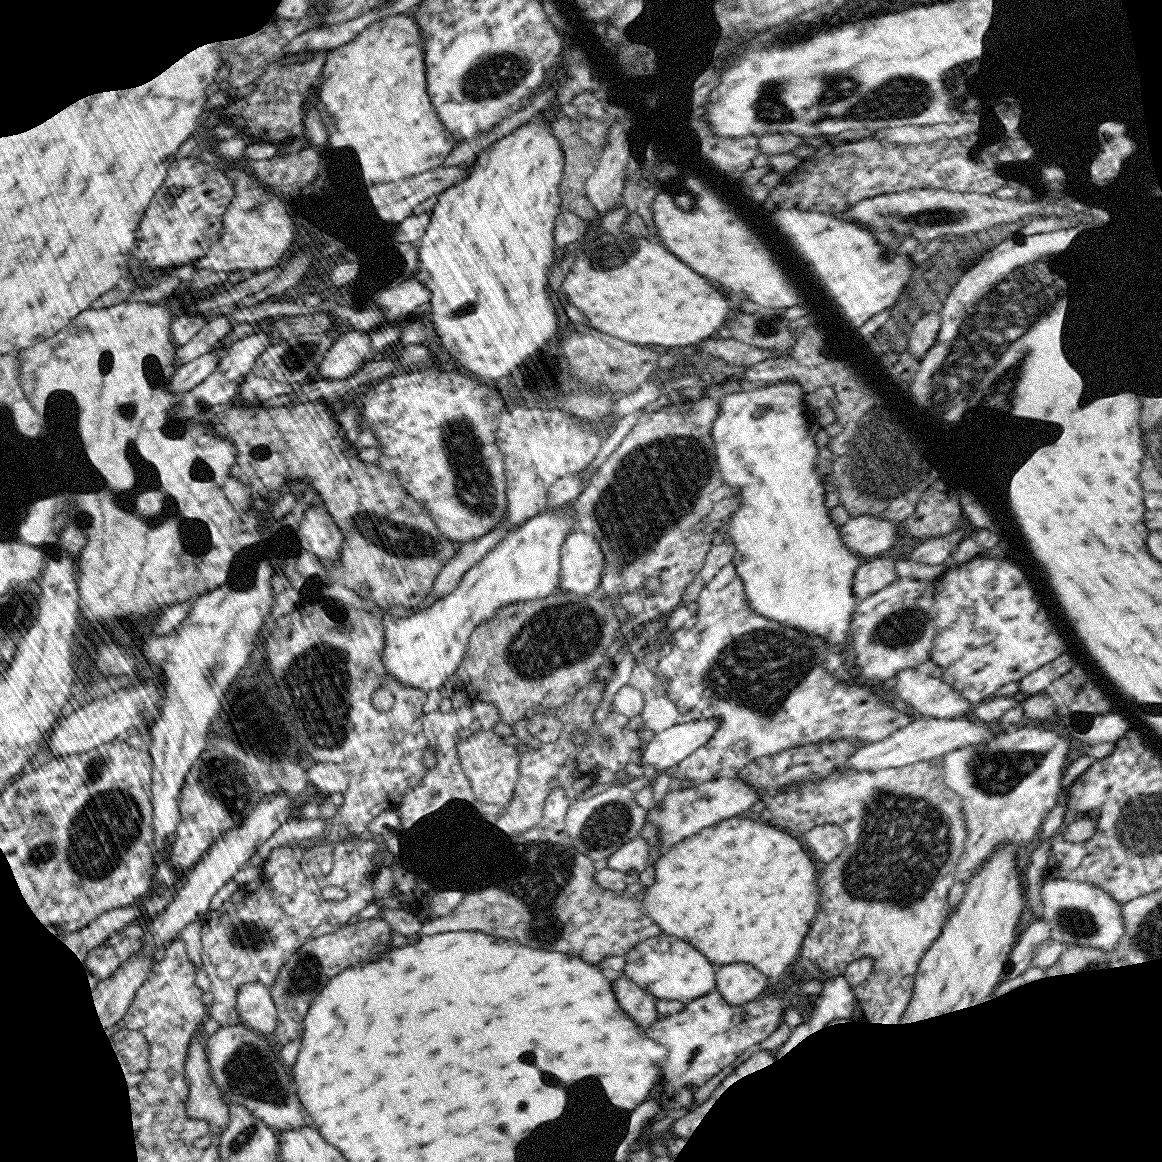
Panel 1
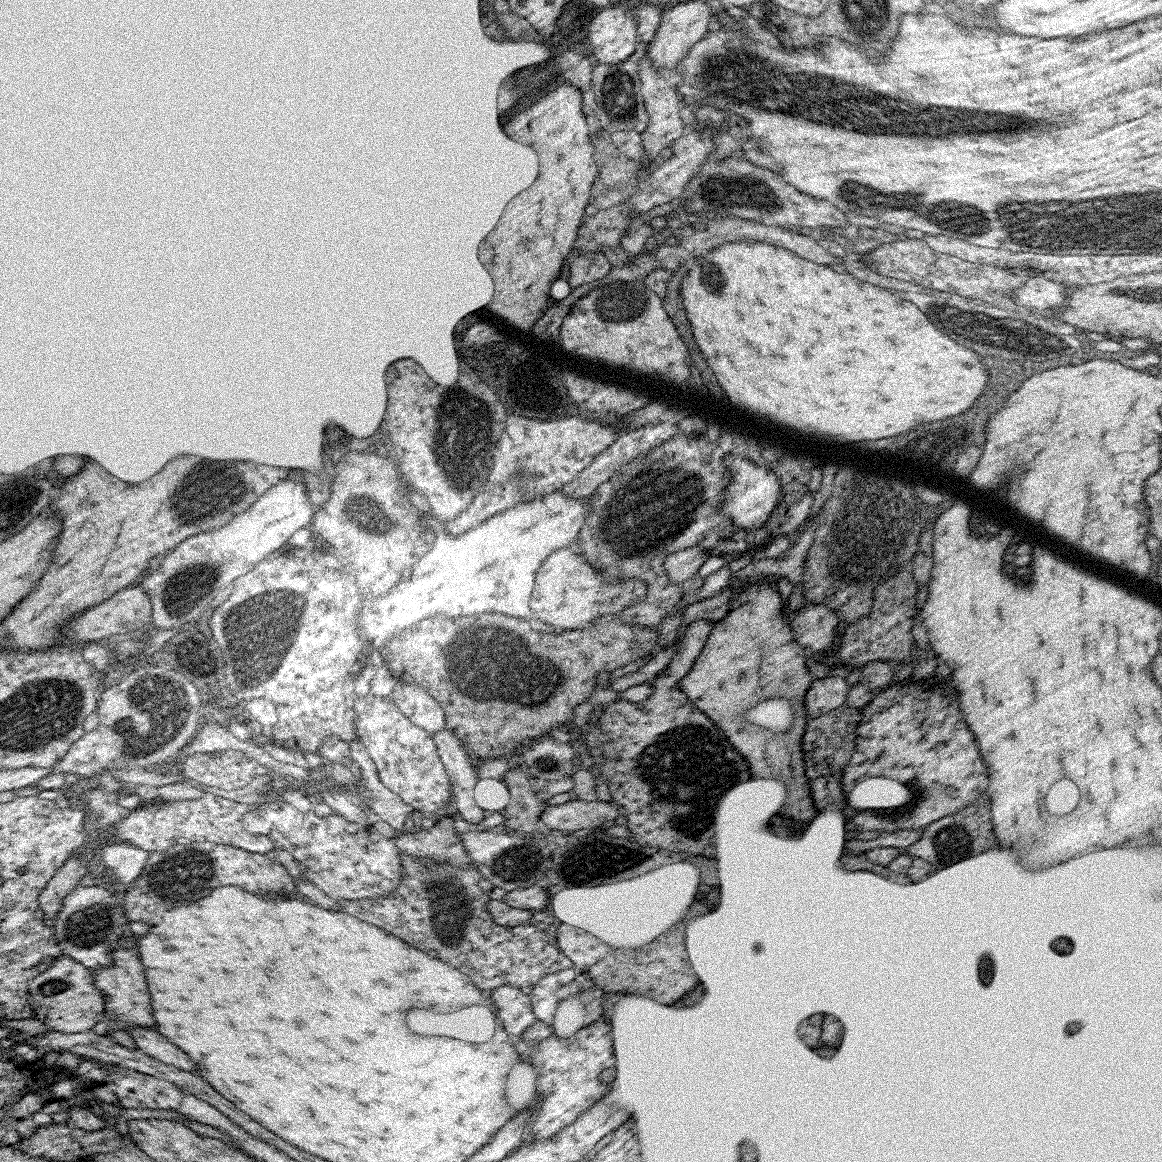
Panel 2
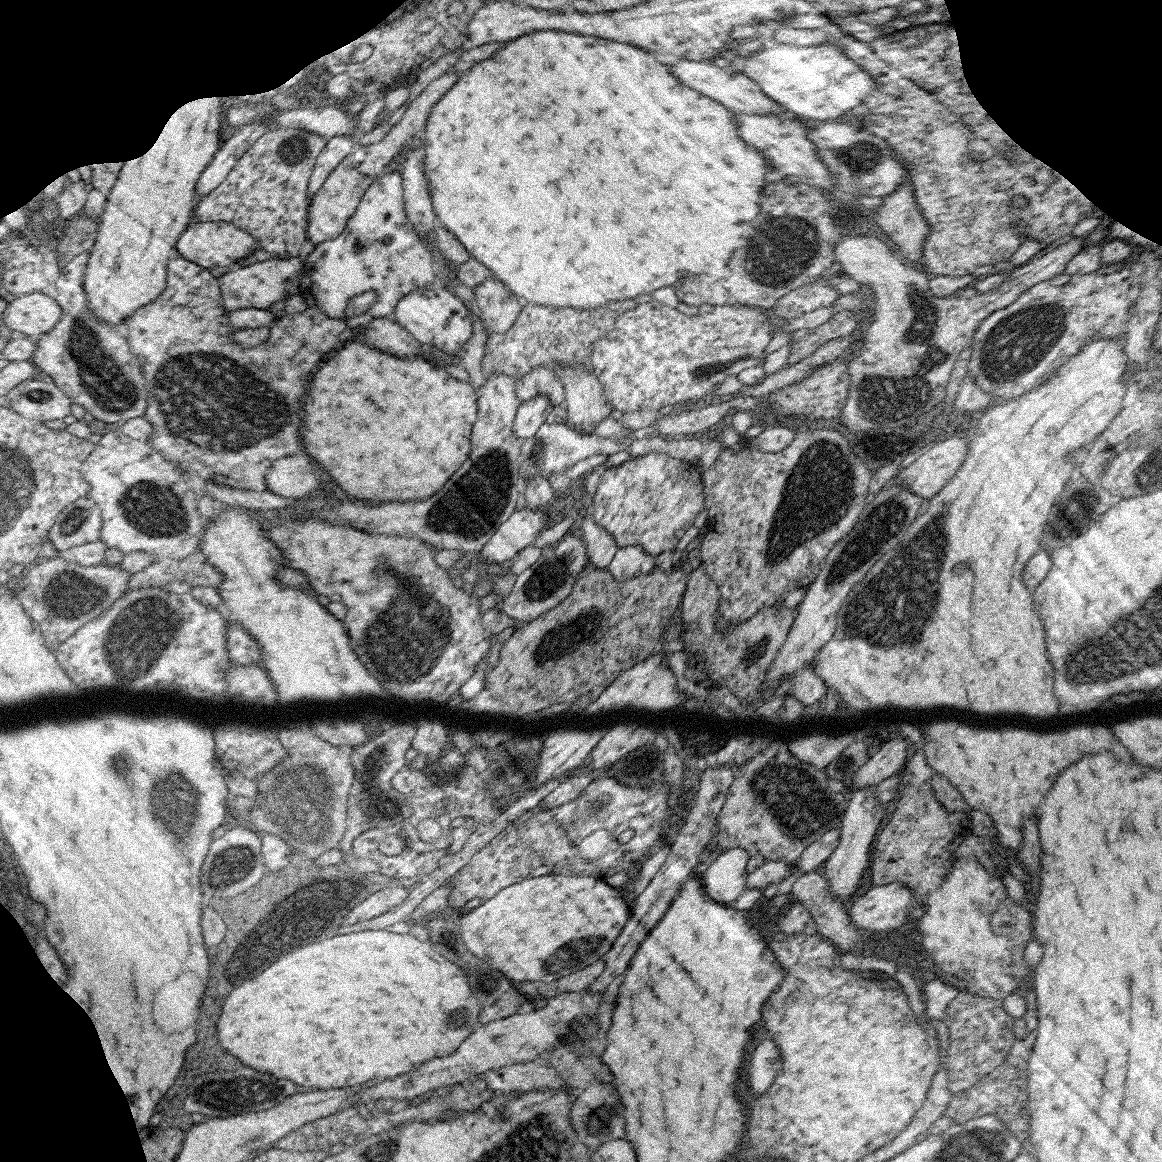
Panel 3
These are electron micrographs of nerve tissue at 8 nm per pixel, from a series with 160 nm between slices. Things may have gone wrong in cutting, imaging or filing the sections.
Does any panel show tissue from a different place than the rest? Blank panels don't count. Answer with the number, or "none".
none

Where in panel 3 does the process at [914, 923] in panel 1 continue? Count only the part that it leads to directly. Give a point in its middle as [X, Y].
[222, 402]

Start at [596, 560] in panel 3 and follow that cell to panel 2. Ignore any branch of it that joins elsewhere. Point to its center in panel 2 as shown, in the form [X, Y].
[468, 799]

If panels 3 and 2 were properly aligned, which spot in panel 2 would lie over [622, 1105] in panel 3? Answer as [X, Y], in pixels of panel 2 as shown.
[590, 110]

